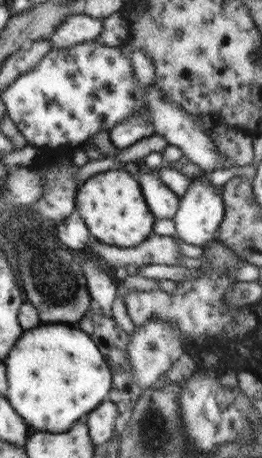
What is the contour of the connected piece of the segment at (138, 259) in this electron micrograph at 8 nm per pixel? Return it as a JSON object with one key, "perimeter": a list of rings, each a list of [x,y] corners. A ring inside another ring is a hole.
{"perimeter":[[[149,236],[146,241],[131,247],[119,248],[96,243],[92,247],[102,259],[108,261],[114,268],[118,266],[143,266],[143,265],[181,265],[180,247],[174,236]]]}

